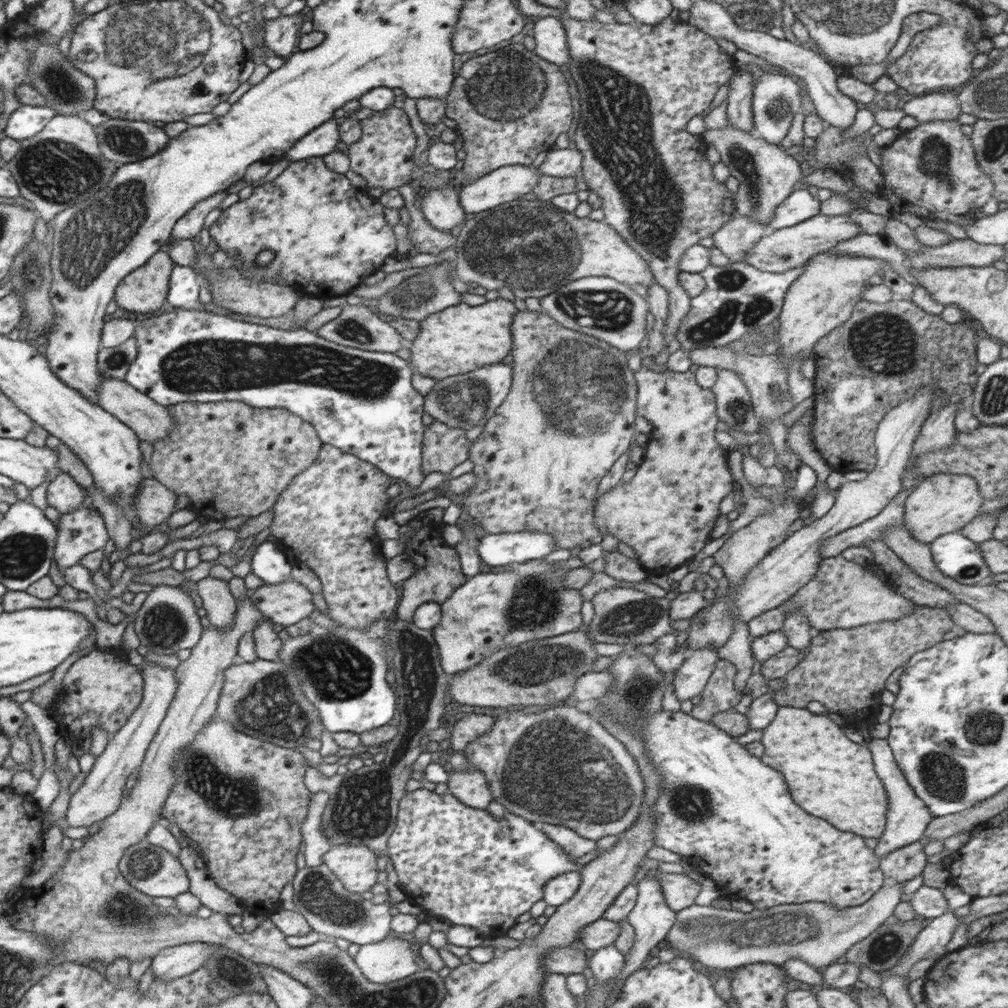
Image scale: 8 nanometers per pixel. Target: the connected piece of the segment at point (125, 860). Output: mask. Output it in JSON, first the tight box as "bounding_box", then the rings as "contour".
{"bounding_box":[118,839,191,898],"contour":[[[147,839],[124,850],[124,856],[118,864],[118,869],[131,886],[152,897],[174,898],[188,892],[190,888],[191,878],[180,859],[167,853],[167,850],[161,846],[155,847]]]}

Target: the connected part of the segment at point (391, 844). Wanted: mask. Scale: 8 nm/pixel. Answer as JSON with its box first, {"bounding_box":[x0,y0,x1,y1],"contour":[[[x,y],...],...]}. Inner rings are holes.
{"bounding_box":[387,789,585,937],"contour":[[[417,789],[413,792],[405,793],[398,806],[395,827],[390,838],[388,838],[387,850],[390,853],[390,867],[396,872],[398,882],[402,884],[408,900],[427,912],[429,917],[440,917],[447,920],[450,924],[460,924],[460,926],[474,928],[483,937],[500,936],[501,934],[506,934],[512,926],[517,924],[516,918],[526,914],[538,900],[543,899],[546,882],[560,874],[566,873],[566,871],[580,871],[584,867],[585,861],[576,860],[565,854],[558,844],[550,840],[542,829],[532,825],[525,815],[518,816],[516,812],[505,811],[502,818],[498,820],[486,810],[470,808],[470,806],[462,804],[456,796],[452,796],[449,792],[441,795],[428,789]]]}

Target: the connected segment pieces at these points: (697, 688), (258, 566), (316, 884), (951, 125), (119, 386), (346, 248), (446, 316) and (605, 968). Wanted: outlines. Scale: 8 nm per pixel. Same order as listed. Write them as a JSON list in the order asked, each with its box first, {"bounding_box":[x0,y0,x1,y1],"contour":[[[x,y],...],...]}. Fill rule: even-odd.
[{"bounding_box":[672,649,719,702],"contour":[[[701,649],[690,653],[688,657],[680,658],[672,680],[674,694],[680,702],[690,701],[694,696],[702,694],[719,660],[717,652],[718,649]]]},{"bounding_box":[251,540,291,584],"contour":[[[266,540],[253,553],[251,572],[266,584],[279,584],[291,578],[291,565],[285,552]]]},{"bounding_box":[293,864,392,944],"contour":[[[323,864],[320,866],[304,866],[293,878],[294,904],[312,930],[320,934],[330,934],[336,938],[344,938],[354,944],[374,944],[382,942],[392,933],[390,904],[374,904],[365,900],[362,894],[354,894],[344,888],[341,880],[334,872],[330,872]]]},{"bounding_box":[879,119,995,229],"contour":[[[958,119],[920,124],[913,130],[903,132],[892,145],[882,148],[884,183],[879,187],[879,192],[891,203],[892,214],[898,216],[910,211],[925,219],[940,218],[955,222],[964,229],[974,220],[982,218],[982,207],[993,197],[995,186],[979,168],[974,150],[970,138],[962,133]]]},{"bounding_box":[98,378,176,446],"contour":[[[114,378],[102,380],[102,385],[98,386],[98,405],[109,411],[110,414],[117,415],[126,426],[137,431],[138,438],[151,442],[155,446],[158,440],[165,440],[176,426],[174,416],[170,414],[168,407],[154,402],[149,395],[139,391],[125,380]]]},{"bounding_box":[209,157,397,296],"contour":[[[311,157],[302,161],[292,162],[288,168],[275,180],[272,180],[272,182],[266,182],[263,186],[254,187],[253,193],[249,198],[242,199],[230,207],[224,210],[222,209],[219,218],[210,225],[209,228],[212,240],[218,243],[220,249],[228,254],[229,260],[236,261],[236,265],[242,270],[247,270],[248,272],[256,271],[255,276],[248,277],[258,280],[272,280],[272,278],[279,277],[286,282],[296,282],[296,284],[300,284],[300,286],[304,286],[304,288],[306,288],[306,286],[314,286],[314,288],[318,288],[316,294],[320,294],[322,290],[328,290],[328,296],[340,296],[351,293],[355,287],[363,284],[363,280],[366,276],[380,269],[388,256],[395,255],[397,250],[397,237],[392,226],[390,226],[390,223],[386,220],[385,208],[378,200],[371,196],[365,196],[362,190],[352,187],[352,184],[350,184],[345,174],[338,174],[329,170],[329,168],[325,166],[322,157]],[[266,250],[270,250],[274,253],[275,257],[272,259],[272,262],[257,268],[257,266],[254,266],[254,262],[256,262],[258,254],[262,254]]]},{"bounding_box":[410,297,518,380],"contour":[[[502,297],[478,306],[460,303],[420,320],[420,332],[410,343],[412,372],[434,380],[466,374],[476,368],[502,362],[512,350],[510,326],[518,310]]]},{"bounding_box":[589,943,625,985],"contour":[[[612,943],[595,950],[594,955],[589,960],[589,967],[596,979],[596,984],[602,985],[602,983],[612,983],[620,975],[622,967],[624,967],[625,956]]]}]

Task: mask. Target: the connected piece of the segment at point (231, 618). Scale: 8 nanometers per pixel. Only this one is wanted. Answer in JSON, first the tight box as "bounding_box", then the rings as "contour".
{"bounding_box":[198,576,237,632],"contour":[[[210,576],[201,579],[198,595],[202,598],[210,623],[216,629],[228,632],[234,627],[237,600],[232,596],[227,582]]]}

